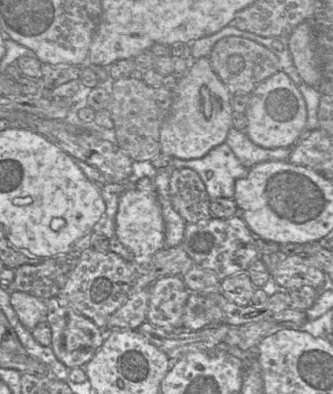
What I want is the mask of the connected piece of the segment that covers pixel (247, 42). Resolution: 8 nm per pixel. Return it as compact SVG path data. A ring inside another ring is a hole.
M227 36L220 39L215 43L208 57L213 71L231 95L251 94L261 82L280 71L279 60L269 49L258 42L240 36ZM234 54L244 59L244 67L239 73L232 73L228 69L228 58Z

